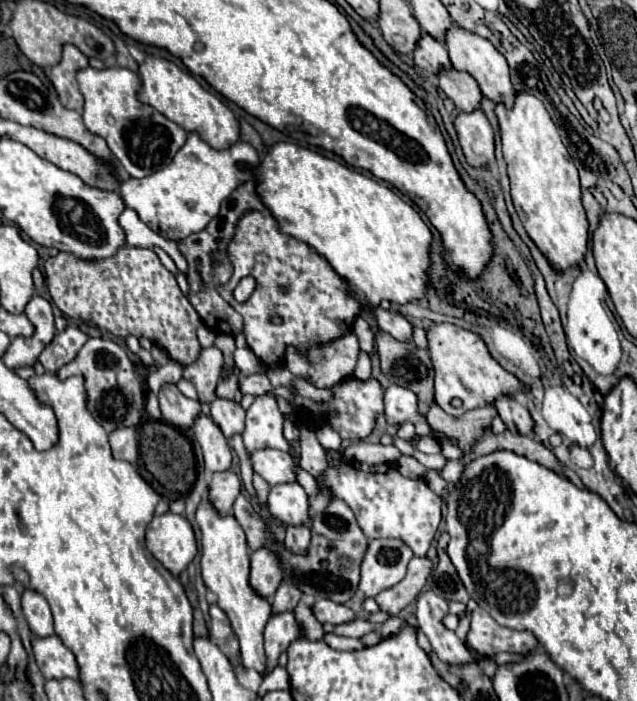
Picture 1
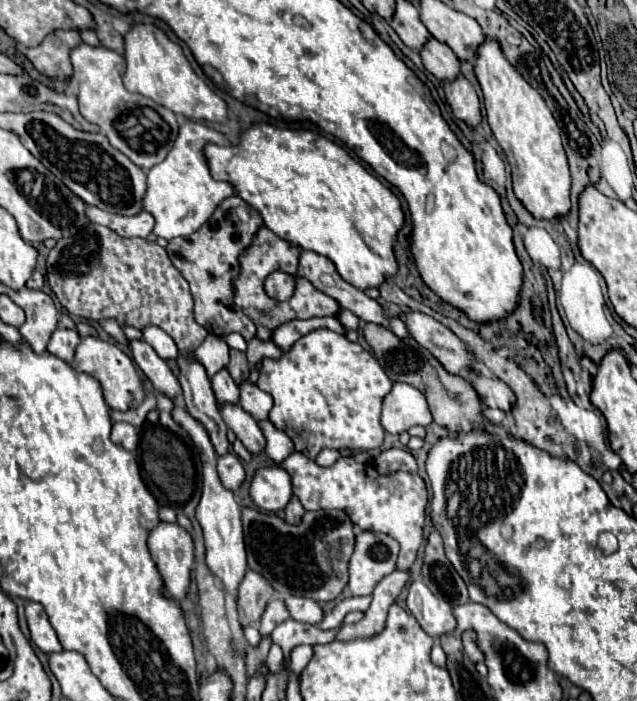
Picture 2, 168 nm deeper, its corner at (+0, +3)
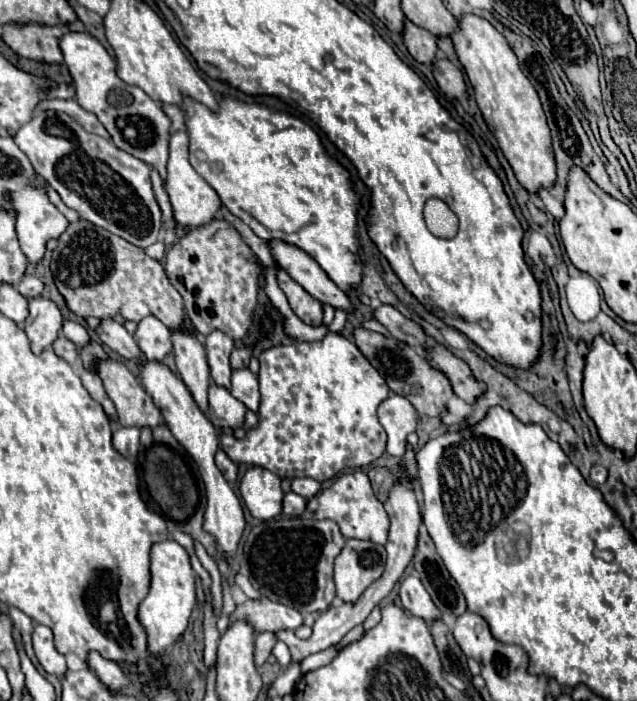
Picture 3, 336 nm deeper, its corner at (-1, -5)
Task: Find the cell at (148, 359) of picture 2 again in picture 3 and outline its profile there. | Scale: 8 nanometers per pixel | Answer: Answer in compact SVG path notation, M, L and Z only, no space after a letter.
M101 318L101 324L95 328L95 334L99 336L99 340L105 346L109 346L113 352L117 352L129 360L139 360L143 356L139 346L135 344L133 336L113 318Z

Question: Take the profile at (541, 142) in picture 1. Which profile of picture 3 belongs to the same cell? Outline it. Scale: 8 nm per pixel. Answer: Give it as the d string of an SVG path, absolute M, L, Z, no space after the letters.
M463 14L457 20L457 26L459 28L449 38L455 46L459 62L465 68L469 84L473 86L477 106L489 130L495 134L499 148L509 160L517 180L529 192L553 186L557 174L547 118L543 114L539 96L527 76L521 72L509 42L493 28L491 22L475 14Z

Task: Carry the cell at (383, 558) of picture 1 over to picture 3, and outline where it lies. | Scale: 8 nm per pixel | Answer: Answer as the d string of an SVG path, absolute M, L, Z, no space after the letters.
M347 540L333 564L335 592L343 602L355 602L385 568L387 552L369 540Z

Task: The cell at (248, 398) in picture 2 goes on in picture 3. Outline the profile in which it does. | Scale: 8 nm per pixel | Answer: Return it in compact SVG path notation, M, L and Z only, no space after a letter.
M249 368L233 370L231 394L237 400L241 400L249 410L257 412L257 408L259 408L259 384L257 384L257 376Z

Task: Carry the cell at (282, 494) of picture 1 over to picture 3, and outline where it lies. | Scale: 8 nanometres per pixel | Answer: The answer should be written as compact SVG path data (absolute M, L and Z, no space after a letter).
M249 468L239 484L239 494L249 508L251 516L259 520L271 520L281 514L283 490L281 478L267 468Z

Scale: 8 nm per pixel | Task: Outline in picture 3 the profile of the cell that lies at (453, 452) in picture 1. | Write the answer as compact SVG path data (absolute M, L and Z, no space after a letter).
M389 394L377 410L379 422L385 428L389 440L387 440L387 452L391 456L403 456L407 450L407 436L415 432L419 416L411 402L403 396Z

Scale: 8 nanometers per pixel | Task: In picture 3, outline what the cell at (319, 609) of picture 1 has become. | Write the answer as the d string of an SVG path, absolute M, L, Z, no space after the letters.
M263 596L257 600L247 600L243 604L237 604L229 620L231 622L241 620L241 622L251 624L255 634L295 630L303 624L303 616L295 608L283 606L279 602L271 602L269 598L263 598Z

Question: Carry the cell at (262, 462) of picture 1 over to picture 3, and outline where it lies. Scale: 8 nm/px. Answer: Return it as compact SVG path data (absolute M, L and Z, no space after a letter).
M213 380L209 384L209 410L207 416L211 420L211 424L215 428L219 426L229 426L229 428L237 428L243 426L243 418L245 418L245 404L235 400L235 396L231 396L231 392L223 386L217 386Z

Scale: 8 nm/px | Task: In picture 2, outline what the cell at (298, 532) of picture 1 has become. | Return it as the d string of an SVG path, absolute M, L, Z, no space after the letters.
M294 496L294 498L290 500L290 504L286 506L286 510L284 510L284 512L286 512L286 518L284 518L284 520L286 520L288 524L298 524L298 520L302 520L302 516L304 516L304 512L306 512L306 510L302 508L300 500Z

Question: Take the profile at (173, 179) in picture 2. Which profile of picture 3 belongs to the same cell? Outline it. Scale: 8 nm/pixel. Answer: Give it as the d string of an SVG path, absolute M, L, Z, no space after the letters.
M175 132L169 138L169 160L167 160L167 184L165 190L171 198L173 204L173 212L175 212L175 220L177 220L177 234L183 236L187 230L199 226L199 224L207 224L211 222L219 208L221 208L221 200L217 196L217 192L195 172L195 168L189 164L189 136L187 132Z

